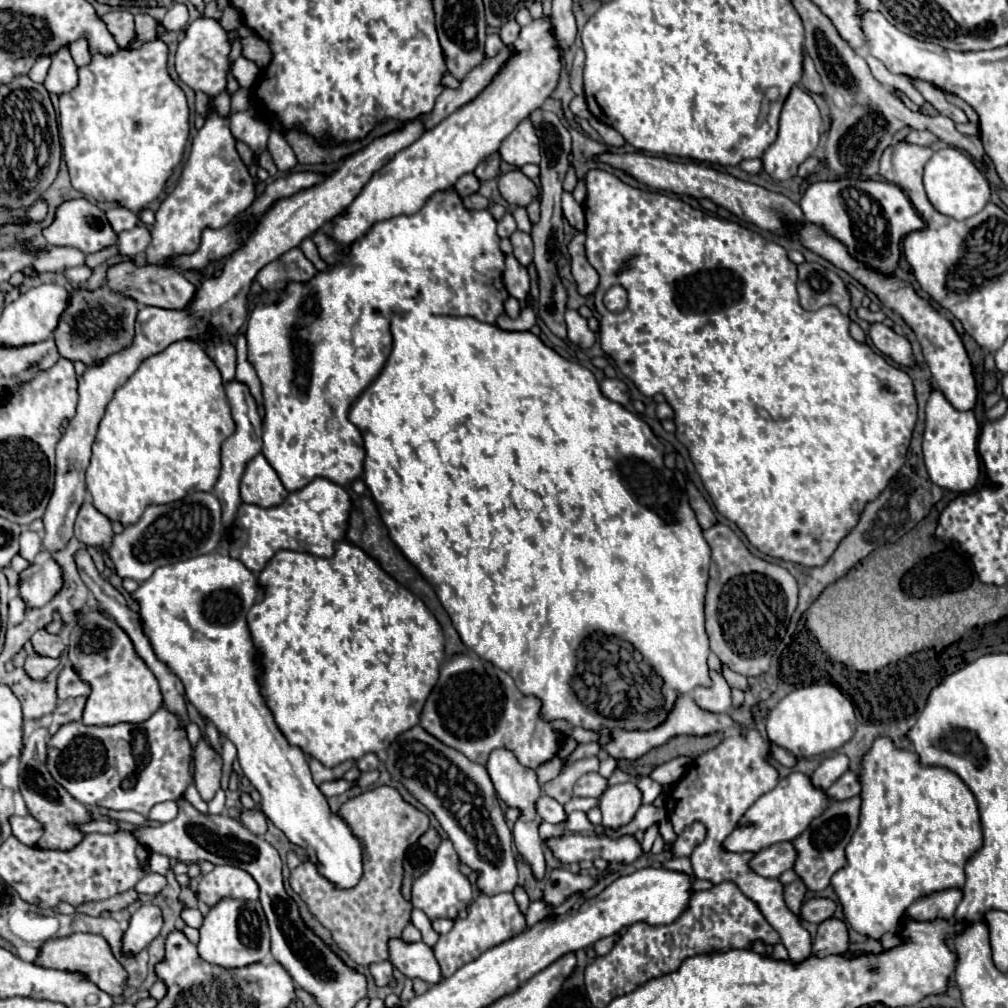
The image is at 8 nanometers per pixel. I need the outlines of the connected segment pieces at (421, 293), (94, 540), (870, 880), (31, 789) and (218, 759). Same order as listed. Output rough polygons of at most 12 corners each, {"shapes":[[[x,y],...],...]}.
{"shapes":[[[436,192],[254,298],[262,454],[348,484],[390,316],[494,324],[496,220]],[[90,502],[76,518],[74,536],[86,546],[110,550],[110,520]],[[890,736],[860,766],[860,824],[832,876],[878,940],[964,886],[982,846],[962,778]],[[46,730],[24,738],[20,792],[40,848],[74,848],[90,810],[46,766]],[[200,738],[194,784],[206,802],[220,788],[222,756]]]}

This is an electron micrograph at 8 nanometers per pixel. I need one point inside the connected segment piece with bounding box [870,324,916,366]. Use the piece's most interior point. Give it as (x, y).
(898, 348)

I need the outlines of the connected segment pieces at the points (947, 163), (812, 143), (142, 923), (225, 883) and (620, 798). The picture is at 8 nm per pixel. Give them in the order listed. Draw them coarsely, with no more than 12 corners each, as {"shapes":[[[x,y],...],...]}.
{"shapes":[[[940,148],[924,168],[934,208],[966,220],[990,182],[962,150]],[[794,86],[764,170],[788,180],[818,148],[822,116]],[[154,904],[134,910],[122,934],[122,952],[136,956],[162,930]],[[216,866],[202,876],[198,898],[258,900],[258,884],[242,868]],[[636,784],[608,786],[600,798],[602,824],[628,824],[640,808]]]}

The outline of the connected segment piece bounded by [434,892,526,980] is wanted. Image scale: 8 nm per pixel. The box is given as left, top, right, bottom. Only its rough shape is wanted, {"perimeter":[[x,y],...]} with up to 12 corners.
{"perimeter":[[480,894],[434,946],[442,980],[520,934],[512,894]]}

